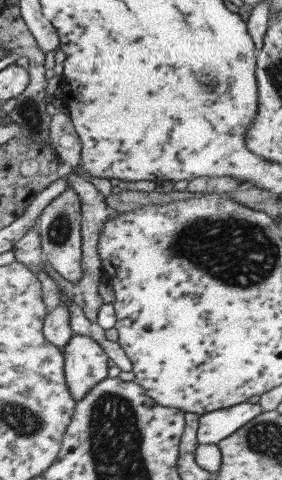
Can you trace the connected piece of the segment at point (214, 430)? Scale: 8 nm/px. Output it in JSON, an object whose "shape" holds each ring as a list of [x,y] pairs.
{"shape":[[[246,400],[231,407],[203,413],[198,416],[196,441],[201,445],[216,445],[261,412],[258,403],[253,404]]]}

